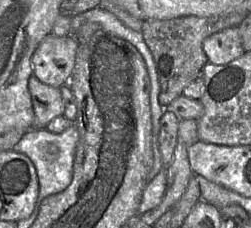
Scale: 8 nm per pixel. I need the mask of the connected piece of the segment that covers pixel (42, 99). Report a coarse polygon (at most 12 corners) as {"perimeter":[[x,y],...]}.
{"perimeter":[[28,79],[34,121],[45,128],[63,115],[59,88]]}

